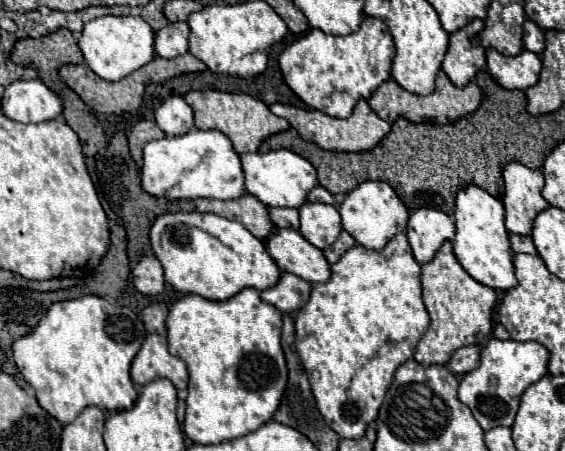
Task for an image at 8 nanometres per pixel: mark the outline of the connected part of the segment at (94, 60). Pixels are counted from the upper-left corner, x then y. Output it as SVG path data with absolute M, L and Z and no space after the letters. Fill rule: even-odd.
M102 16L84 26L78 46L94 74L104 80L122 80L154 58L154 30L140 16Z

